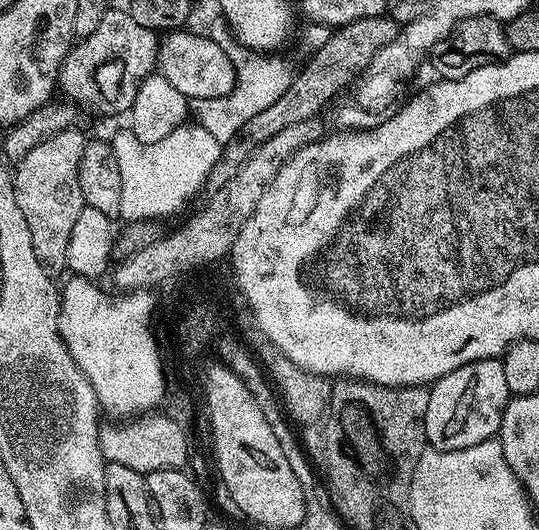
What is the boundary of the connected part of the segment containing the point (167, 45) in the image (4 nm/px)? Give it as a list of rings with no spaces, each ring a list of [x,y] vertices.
[[[172,30],[161,39],[158,72],[178,90],[178,94],[188,97],[189,101],[205,100],[206,98],[222,98],[230,94],[236,85],[237,65],[232,64],[224,48],[216,40],[208,36],[199,36],[189,30]]]

